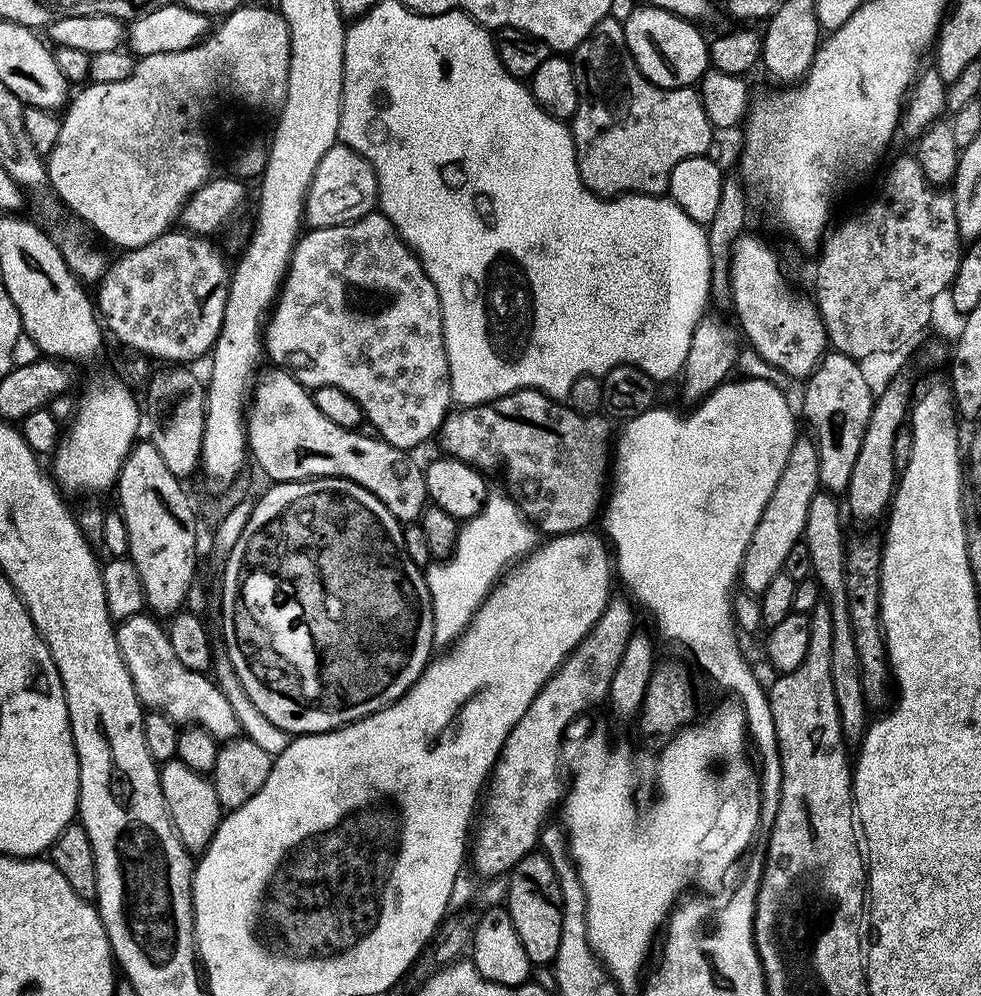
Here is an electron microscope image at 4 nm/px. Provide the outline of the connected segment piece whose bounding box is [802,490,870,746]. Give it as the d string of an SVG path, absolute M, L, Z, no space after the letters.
M823 490L816 492L814 498L810 498L810 506L806 510L806 526L804 527L804 534L802 537L802 543L806 546L810 546L810 562L812 563L812 576L814 577L817 584L820 586L822 593L823 603L828 605L830 610L830 622L832 623L832 634L833 638L831 639L831 653L830 653L830 678L834 682L834 698L838 702L838 714L840 715L840 725L842 726L842 734L844 735L845 741L849 745L856 746L859 745L860 741L863 740L865 732L868 730L870 723L870 715L868 716L869 708L867 702L864 700L864 687L860 681L860 663L858 662L858 646L854 646L854 626L850 626L850 606L848 605L848 591L846 590L846 574L848 573L848 550L846 547L846 539L844 540L844 524L840 521L840 508L842 512L842 504L840 504L835 495L830 492L825 492Z

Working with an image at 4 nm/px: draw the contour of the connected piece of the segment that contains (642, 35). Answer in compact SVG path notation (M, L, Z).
M636 6L636 9L628 17L623 17L622 23L624 25L624 37L626 38L626 51L634 58L638 70L642 70L644 76L651 77L653 75L652 67L657 64L666 75L672 76L667 80L666 77L657 75L655 82L660 88L686 88L695 85L697 83L695 80L704 71L709 71L709 41L707 39L704 40L703 34L698 30L700 28L695 23L675 16L673 13L667 12L664 9L643 6Z

